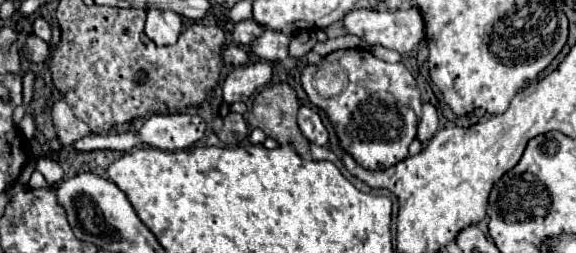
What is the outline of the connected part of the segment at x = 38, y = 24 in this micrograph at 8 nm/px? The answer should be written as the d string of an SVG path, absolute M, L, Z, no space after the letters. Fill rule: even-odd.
M35 19L35 23L33 23L33 33L37 35L37 37L41 37L43 41L51 41L51 27L49 27L49 23L45 21L45 19Z

